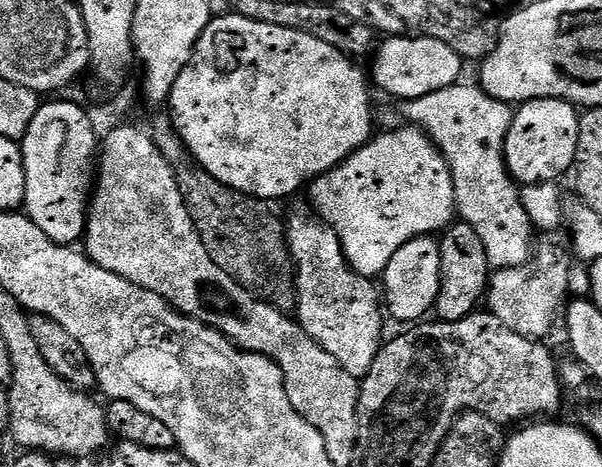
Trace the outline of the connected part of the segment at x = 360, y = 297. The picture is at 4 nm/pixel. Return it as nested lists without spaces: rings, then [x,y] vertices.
[[[297,214],[293,219],[288,219],[285,240],[289,244],[289,255],[293,258],[293,269],[297,279],[296,321],[301,323],[301,329],[307,332],[307,336],[311,336],[311,340],[315,340],[315,344],[319,344],[328,354],[335,356],[338,364],[351,377],[358,380],[364,378],[383,345],[383,337],[381,338],[383,302],[379,297],[378,283],[353,270],[353,265],[345,259],[337,233],[316,216],[308,218],[305,214]]]

